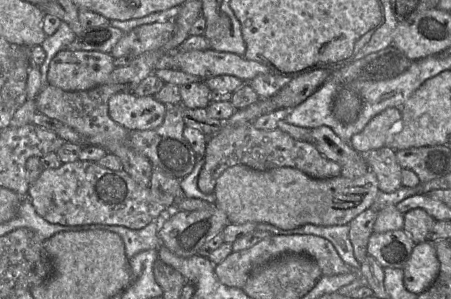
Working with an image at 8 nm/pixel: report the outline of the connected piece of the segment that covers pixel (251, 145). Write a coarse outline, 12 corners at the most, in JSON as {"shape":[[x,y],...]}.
{"shape":[[225,123],[207,137],[199,190],[227,168],[293,167],[316,179],[342,166],[279,128]]}

